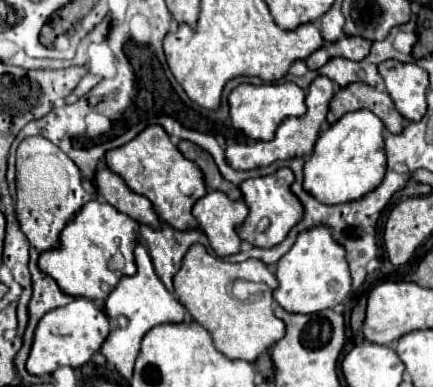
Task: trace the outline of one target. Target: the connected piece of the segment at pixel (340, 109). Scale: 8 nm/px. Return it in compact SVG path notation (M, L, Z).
M349 84L349 86L341 88L331 100L327 122L333 124L343 114L355 112L355 110L361 110L361 108L367 108L375 116L379 116L383 120L385 128L391 134L401 134L403 132L403 118L395 110L391 96L387 92L379 92L379 90L371 88L367 84Z

